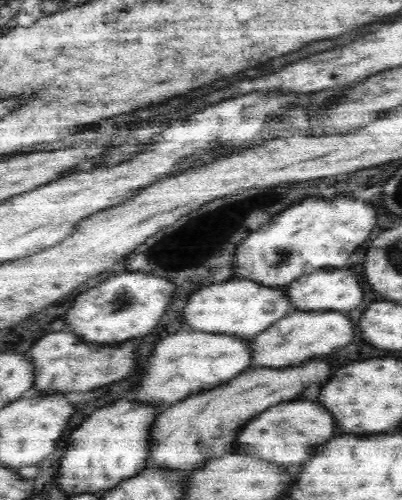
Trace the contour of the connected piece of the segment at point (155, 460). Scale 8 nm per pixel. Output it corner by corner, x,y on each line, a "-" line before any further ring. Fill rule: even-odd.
312,360
303,362
298,366
274,369
262,367
260,365
250,365
241,375
235,376
227,383
222,383
210,390
190,395
189,398
165,406
156,418
151,429
150,458
147,463
148,468
174,469
180,471
190,471
200,468
211,459
220,458
226,453
234,452
236,436
249,424
250,420
260,416
272,406
284,402
284,400
294,400
298,398
304,390
310,386
322,386
328,382
336,360

